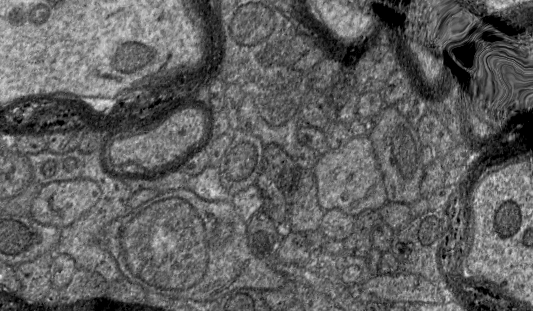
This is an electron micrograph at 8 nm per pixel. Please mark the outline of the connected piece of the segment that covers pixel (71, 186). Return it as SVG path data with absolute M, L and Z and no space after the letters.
M90 179L51 182L47 185L43 185L33 200L30 216L41 224L54 226L59 229L65 228L93 207L100 196L100 187L96 182Z

